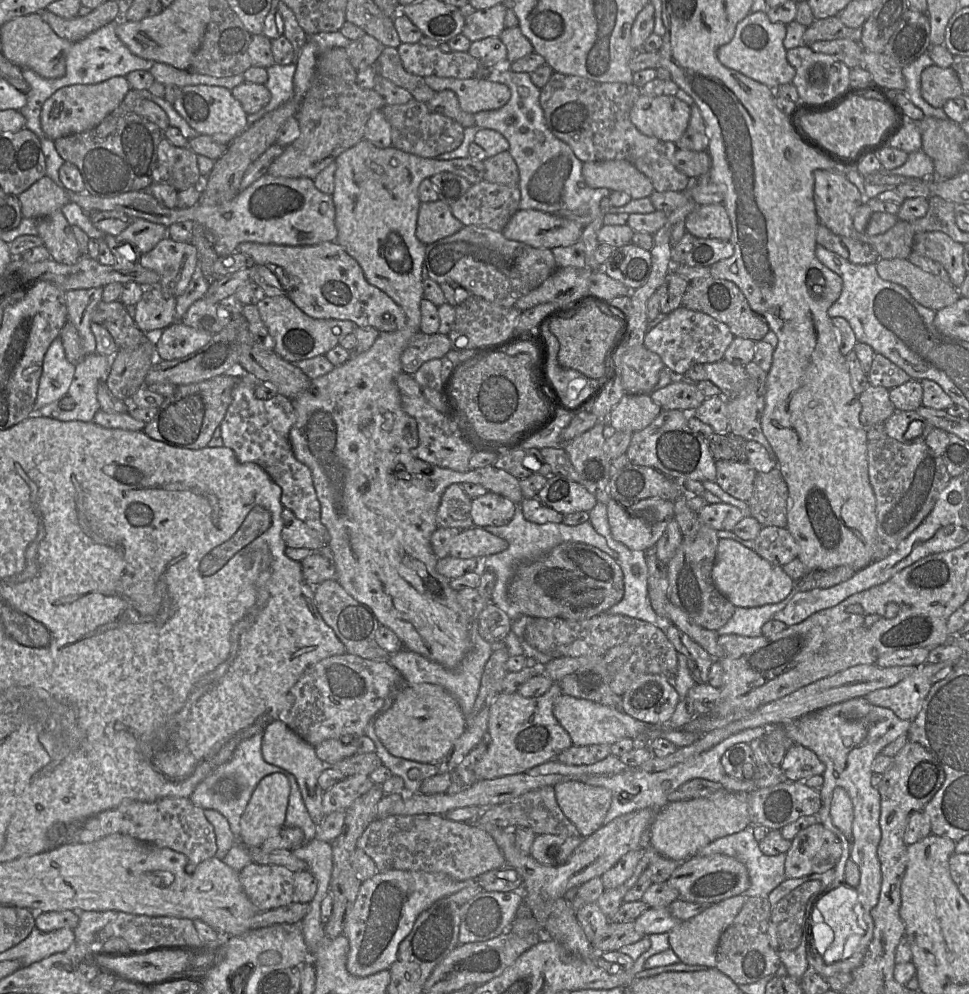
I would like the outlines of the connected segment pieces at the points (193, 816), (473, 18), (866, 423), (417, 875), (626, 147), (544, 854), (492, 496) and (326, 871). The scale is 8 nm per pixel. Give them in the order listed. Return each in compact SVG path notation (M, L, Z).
M162 798L152 802L129 801L116 808L101 812L82 823L56 823L48 830L47 836L51 847L60 847L67 844L91 843L111 834L125 834L141 842L160 848L170 848L187 856L191 863L197 865L202 861L215 856L217 852L214 828L207 820L204 810L189 798Z
M504 4L477 10L466 17L462 34L471 42L487 37L499 37L505 26L507 8Z
M869 385L858 395L861 404L860 422L866 429L884 422L896 411L890 400L889 389Z
M407 870L377 872L363 881L342 933L349 941L347 971L353 976L366 977L389 969L400 943L423 911L441 898L476 885L475 879L457 881L444 873Z
M554 72L547 84L541 89L540 105L548 129L558 139L568 144L576 157L583 163L626 160L651 180L655 191L685 191L689 185L689 177L674 165L674 156L678 150L676 144L642 134L630 120L630 111L640 95L641 89L634 83L600 83L585 77Z
M536 835L530 850L530 855L540 864L559 866L569 859L583 839L580 835Z
M490 491L472 499L470 514L473 527L484 528L508 524L514 516L515 505L508 498Z
M313 839L292 850L293 854L309 865L309 871L314 875L318 884L322 882L323 897L329 892L333 869L331 844Z

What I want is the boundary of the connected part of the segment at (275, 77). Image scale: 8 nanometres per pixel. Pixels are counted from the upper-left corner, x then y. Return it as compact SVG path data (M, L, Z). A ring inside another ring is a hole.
M275 63L267 68L268 80L265 85L271 93L271 100L258 112L247 114L248 125L253 124L266 113L276 109L294 97L293 79L296 68L296 64L293 63L289 65L278 65Z

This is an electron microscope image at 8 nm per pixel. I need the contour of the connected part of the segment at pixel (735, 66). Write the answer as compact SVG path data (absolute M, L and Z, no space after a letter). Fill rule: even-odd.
M751 12L738 23L733 39L719 47L717 58L723 66L775 90L792 83L796 74L795 68L787 60L787 50L783 44L786 32L787 25L772 23L766 12Z

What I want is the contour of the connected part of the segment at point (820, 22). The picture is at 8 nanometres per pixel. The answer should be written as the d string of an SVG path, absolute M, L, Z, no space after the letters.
M838 16L814 20L803 35L803 45L810 46L817 41L849 39L860 43L862 28L845 26Z

